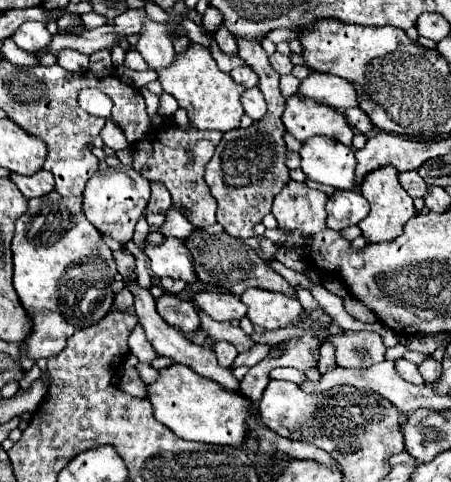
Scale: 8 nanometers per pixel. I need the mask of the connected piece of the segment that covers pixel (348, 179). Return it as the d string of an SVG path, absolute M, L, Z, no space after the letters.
M327 136L309 138L301 152L301 170L309 180L333 186L337 190L355 190L355 156L353 150Z

